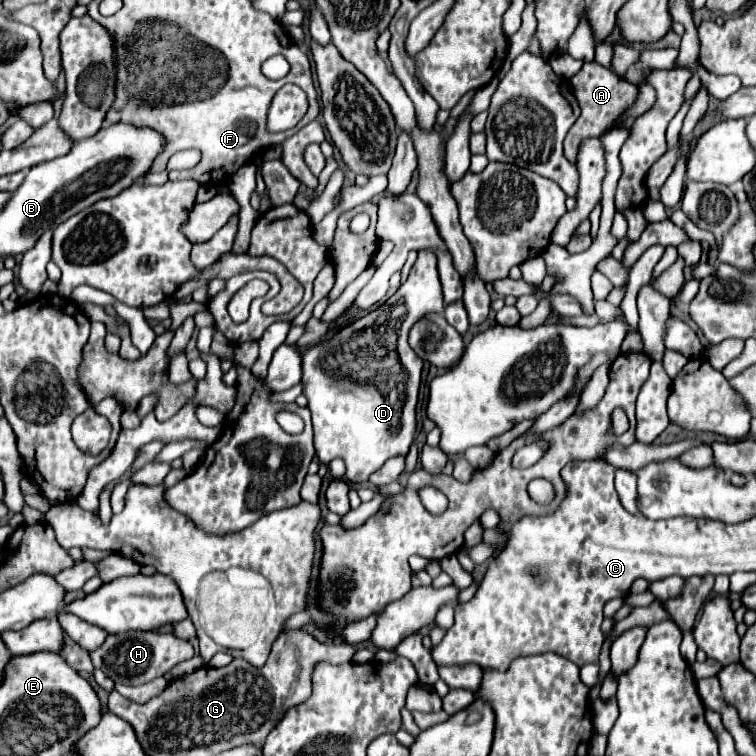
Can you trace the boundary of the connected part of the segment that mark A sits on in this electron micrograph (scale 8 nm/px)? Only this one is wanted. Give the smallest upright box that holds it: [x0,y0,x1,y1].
[564,62,638,162]

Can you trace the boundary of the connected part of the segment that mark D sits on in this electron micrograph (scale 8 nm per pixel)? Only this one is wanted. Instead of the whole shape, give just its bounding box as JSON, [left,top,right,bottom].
[302,250,444,482]

